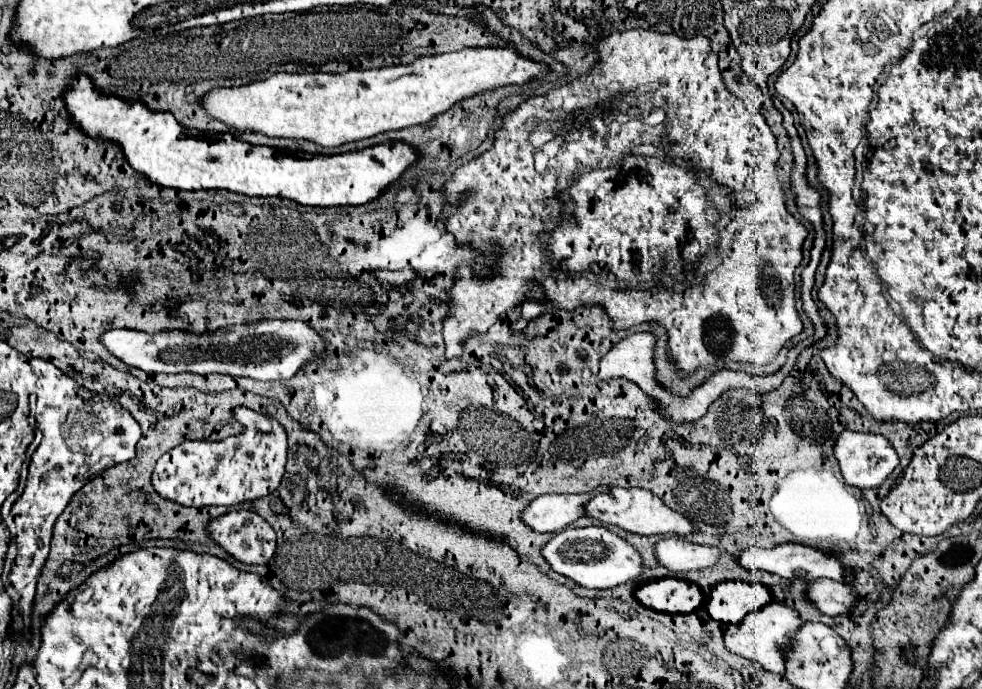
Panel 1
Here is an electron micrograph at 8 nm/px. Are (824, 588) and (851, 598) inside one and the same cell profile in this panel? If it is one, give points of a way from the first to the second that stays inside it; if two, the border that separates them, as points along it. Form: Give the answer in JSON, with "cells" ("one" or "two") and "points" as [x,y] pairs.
{"cells":"one","points":[[838,596]]}

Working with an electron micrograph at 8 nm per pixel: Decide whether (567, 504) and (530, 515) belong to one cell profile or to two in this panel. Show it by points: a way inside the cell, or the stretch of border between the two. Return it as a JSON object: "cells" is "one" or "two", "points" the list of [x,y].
{"cells":"one","points":[[548,507]]}

